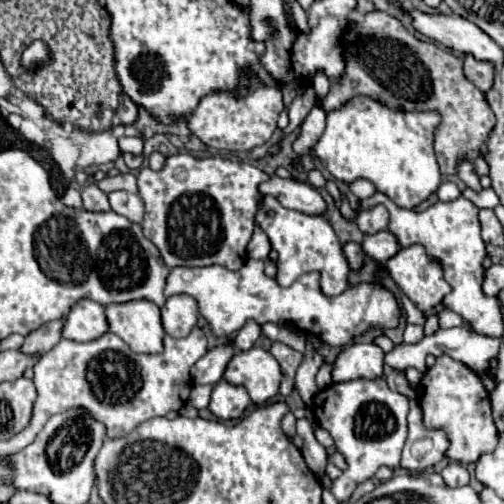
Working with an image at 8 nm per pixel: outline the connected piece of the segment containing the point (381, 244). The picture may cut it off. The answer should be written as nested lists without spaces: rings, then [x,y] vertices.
[[[380,231],[376,235],[364,235],[362,251],[374,261],[388,261],[400,251],[398,237],[390,231]]]

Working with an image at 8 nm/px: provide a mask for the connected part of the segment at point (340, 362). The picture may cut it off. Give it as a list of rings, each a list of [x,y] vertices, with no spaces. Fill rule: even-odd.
[[[352,343],[344,347],[332,363],[332,381],[344,383],[350,379],[374,379],[384,373],[384,351],[374,343]]]

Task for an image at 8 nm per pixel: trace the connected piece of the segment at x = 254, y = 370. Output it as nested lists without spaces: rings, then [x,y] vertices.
[[[252,347],[248,351],[238,351],[230,359],[224,371],[224,379],[232,385],[242,385],[250,399],[256,405],[262,405],[266,403],[266,397],[278,395],[282,371],[270,351]]]

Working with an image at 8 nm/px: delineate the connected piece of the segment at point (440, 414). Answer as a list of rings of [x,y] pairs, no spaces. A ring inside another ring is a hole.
[[[448,355],[438,357],[420,381],[418,403],[424,411],[426,427],[442,427],[448,433],[448,459],[460,463],[476,463],[482,453],[494,451],[498,443],[498,431],[492,419],[490,393],[474,369],[450,359]]]

